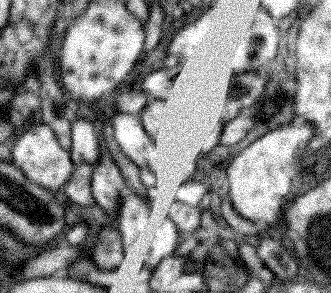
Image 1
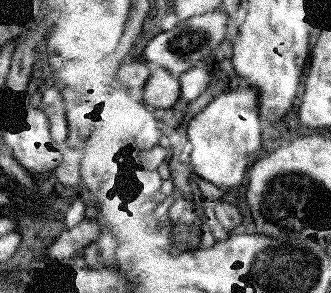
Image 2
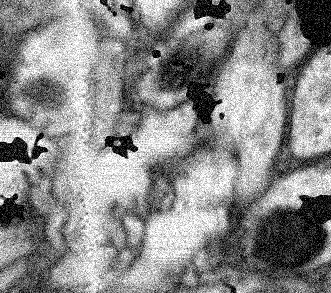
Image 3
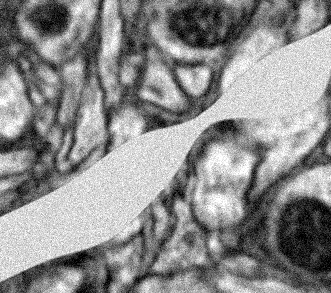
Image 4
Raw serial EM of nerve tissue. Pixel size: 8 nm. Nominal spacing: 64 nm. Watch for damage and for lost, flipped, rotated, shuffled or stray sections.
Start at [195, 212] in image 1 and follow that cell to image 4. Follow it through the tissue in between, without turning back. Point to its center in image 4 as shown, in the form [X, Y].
[162, 223]

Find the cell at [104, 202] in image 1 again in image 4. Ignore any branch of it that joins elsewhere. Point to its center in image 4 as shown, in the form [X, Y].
[72, 80]

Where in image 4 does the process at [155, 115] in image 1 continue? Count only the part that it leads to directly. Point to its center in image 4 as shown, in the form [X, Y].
[163, 92]

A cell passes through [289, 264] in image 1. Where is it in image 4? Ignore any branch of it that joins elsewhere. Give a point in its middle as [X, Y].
[216, 250]

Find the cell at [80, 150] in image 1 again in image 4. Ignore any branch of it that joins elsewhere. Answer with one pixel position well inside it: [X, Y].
[45, 77]

